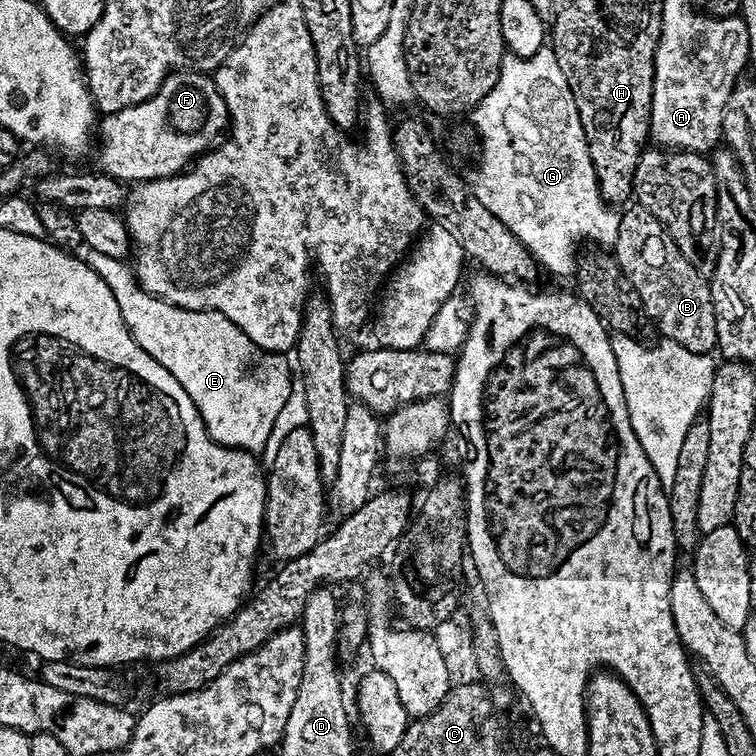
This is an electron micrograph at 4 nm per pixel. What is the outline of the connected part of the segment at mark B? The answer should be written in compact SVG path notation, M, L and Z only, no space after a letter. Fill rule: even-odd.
M639 206L625 207L620 217L614 255L626 278L633 283L642 298L649 321L665 340L673 340L686 350L711 353L716 343L716 304L712 301L709 281L678 250L670 234L650 214Z

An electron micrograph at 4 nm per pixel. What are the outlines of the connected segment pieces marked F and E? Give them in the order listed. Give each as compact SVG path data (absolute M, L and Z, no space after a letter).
M173 70L164 79L155 96L150 97L146 102L103 117L98 128L99 135L100 132L104 135L104 145L100 148L103 175L113 176L116 180L125 182L131 180L147 182L161 180L167 176L179 176L197 157L217 147L229 128L228 106L215 79L211 75L195 70Z
M89 251L86 259L90 267L112 288L114 298L118 302L118 310L125 324L132 329L132 336L138 342L138 346L157 360L184 387L186 394L190 394L194 406L208 427L209 436L218 444L242 448L253 454L259 453L270 438L270 430L274 427L278 412L292 392L294 372L290 364L288 369L285 357L278 352L266 352L257 348L239 326L230 322L230 318L226 318L220 312L179 308L150 295L140 287L135 271L129 265L127 268L124 260L115 260L94 251Z

